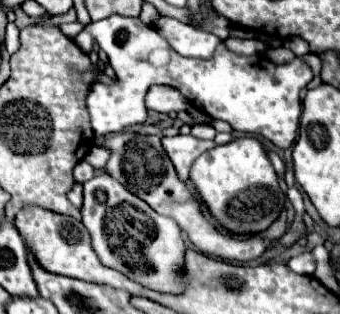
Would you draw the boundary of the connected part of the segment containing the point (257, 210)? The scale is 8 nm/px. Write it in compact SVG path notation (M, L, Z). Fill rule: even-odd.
M241 136L201 154L191 168L191 182L221 226L235 234L259 234L267 230L283 210L285 196L263 144L253 136Z

